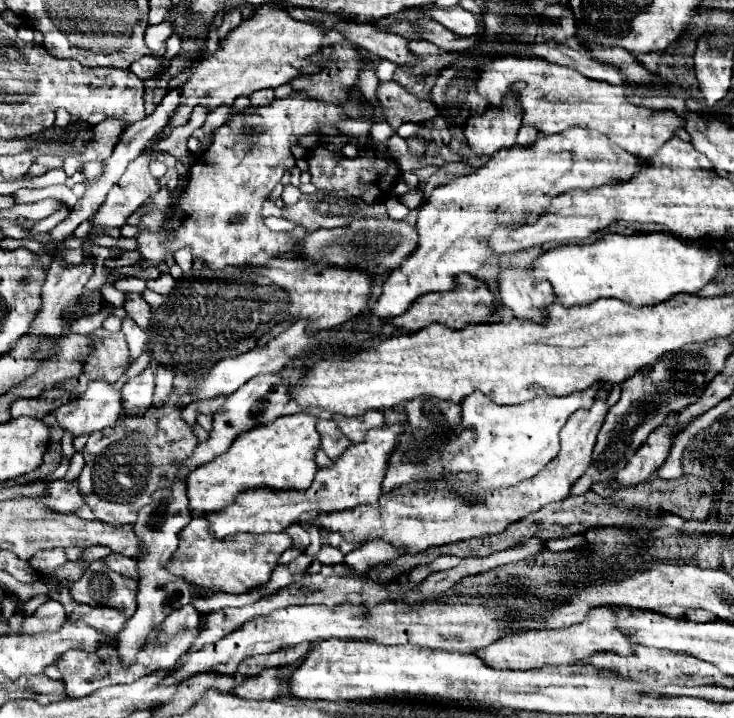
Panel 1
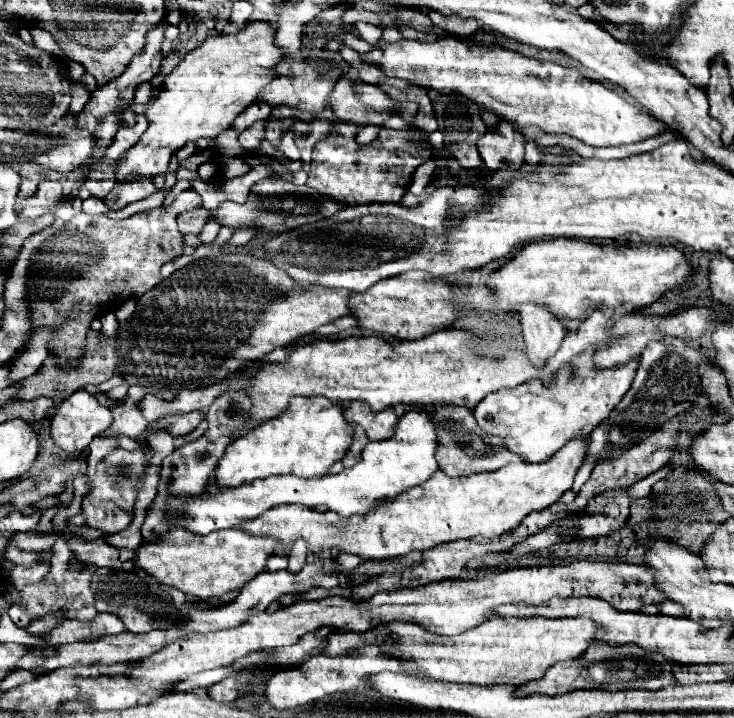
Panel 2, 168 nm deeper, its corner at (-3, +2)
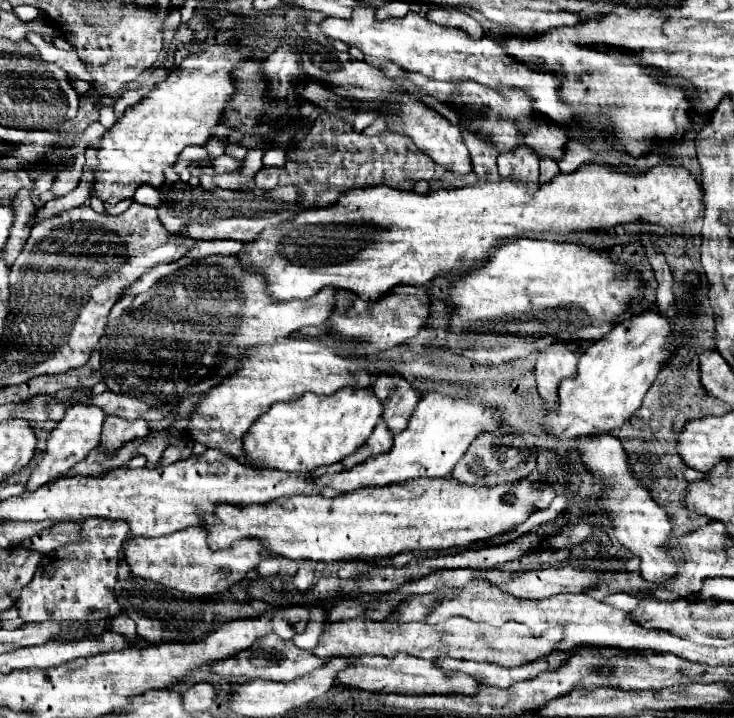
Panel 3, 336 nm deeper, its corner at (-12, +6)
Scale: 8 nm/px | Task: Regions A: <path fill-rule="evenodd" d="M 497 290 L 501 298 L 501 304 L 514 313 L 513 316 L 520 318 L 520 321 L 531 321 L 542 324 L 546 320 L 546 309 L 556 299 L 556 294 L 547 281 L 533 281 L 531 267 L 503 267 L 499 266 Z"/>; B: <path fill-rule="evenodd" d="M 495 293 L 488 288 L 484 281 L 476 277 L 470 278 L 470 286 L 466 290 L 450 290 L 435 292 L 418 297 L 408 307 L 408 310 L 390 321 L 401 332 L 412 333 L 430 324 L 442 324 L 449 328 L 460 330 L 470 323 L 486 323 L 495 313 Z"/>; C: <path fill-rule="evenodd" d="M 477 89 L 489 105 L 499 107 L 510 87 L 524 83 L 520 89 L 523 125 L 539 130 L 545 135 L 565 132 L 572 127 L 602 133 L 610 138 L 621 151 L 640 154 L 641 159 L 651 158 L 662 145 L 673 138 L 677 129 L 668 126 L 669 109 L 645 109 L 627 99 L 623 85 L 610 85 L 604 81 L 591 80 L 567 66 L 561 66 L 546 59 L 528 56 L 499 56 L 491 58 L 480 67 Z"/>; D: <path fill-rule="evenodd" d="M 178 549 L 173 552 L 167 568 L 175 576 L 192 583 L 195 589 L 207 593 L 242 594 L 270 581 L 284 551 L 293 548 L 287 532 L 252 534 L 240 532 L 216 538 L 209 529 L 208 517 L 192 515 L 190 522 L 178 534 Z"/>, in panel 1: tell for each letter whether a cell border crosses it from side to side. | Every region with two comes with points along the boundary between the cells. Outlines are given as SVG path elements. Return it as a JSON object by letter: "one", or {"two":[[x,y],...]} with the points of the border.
{"A":"one","B":"one","C":"one","D":"one"}

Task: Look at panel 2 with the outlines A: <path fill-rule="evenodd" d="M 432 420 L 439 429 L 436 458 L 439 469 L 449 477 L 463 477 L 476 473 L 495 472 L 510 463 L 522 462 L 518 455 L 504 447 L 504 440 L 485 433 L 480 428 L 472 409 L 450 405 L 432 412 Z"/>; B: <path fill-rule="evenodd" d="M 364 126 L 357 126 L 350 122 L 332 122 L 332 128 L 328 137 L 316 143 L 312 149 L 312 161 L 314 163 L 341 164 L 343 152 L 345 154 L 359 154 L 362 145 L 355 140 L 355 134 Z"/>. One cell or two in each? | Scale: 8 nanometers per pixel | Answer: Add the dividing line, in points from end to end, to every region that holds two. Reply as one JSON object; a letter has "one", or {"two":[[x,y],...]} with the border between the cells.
{"A":"one","B":"one"}

